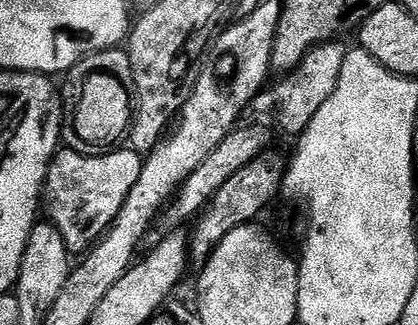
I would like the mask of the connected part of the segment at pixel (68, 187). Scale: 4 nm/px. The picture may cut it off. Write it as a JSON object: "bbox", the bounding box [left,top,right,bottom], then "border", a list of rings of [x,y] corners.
{"bbox":[43,149,143,253],"border":[[[61,149],[54,155],[45,178],[43,207],[49,210],[48,222],[63,237],[70,252],[85,253],[90,250],[112,227],[121,211],[123,201],[127,201],[127,193],[135,189],[135,181],[139,181],[139,173],[143,162],[142,156],[132,149],[113,149],[107,155],[81,155],[75,149]]]}

